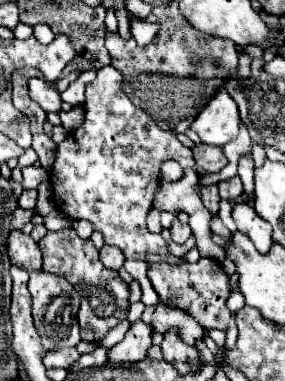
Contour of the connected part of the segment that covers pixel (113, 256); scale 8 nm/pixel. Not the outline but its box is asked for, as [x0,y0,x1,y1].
[100,244,124,270]

